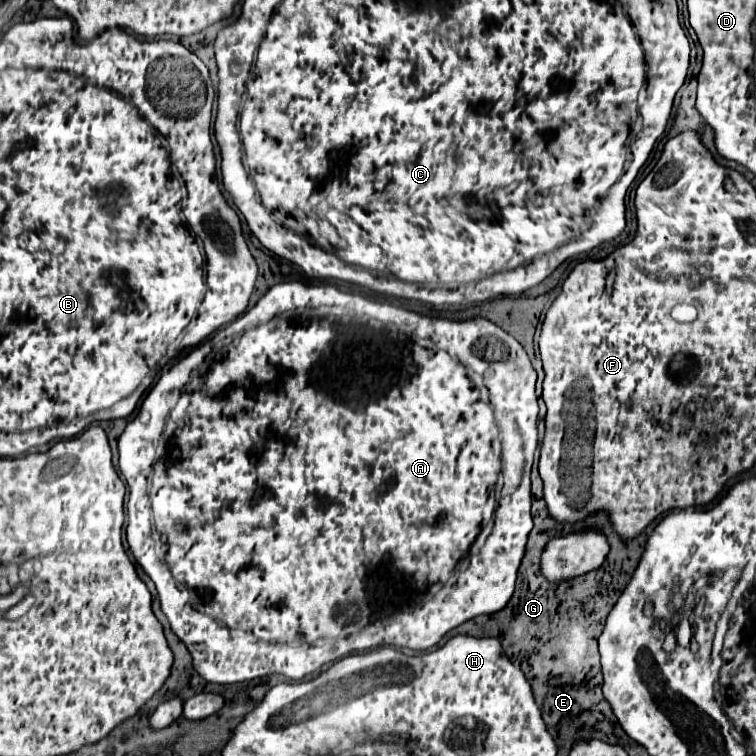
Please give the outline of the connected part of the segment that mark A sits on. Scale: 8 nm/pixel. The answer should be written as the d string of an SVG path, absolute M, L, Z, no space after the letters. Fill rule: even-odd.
M300 281L278 283L256 302L254 308L246 310L236 322L230 322L216 334L240 336L214 358L208 358L208 354L218 342L218 336L200 344L192 354L176 362L148 392L136 418L128 422L118 440L120 472L130 488L126 540L136 562L156 584L162 612L174 634L186 644L194 670L206 682L234 684L270 674L302 680L318 674L342 656L378 646L422 652L436 646L446 632L462 622L480 614L494 614L506 606L514 592L516 570L533 528L530 475L539 445L536 370L516 338L480 316L470 320L422 316L391 304L361 286L342 281L319 285ZM452 354L462 354L466 366ZM498 481L502 481L503 488L496 508L494 488ZM481 533L483 546L478 550L476 539ZM472 551L478 551L478 554L470 556L468 568L460 570L456 582L450 584L448 580L452 578L456 564ZM348 636L352 636L352 642L342 642L342 638Z

